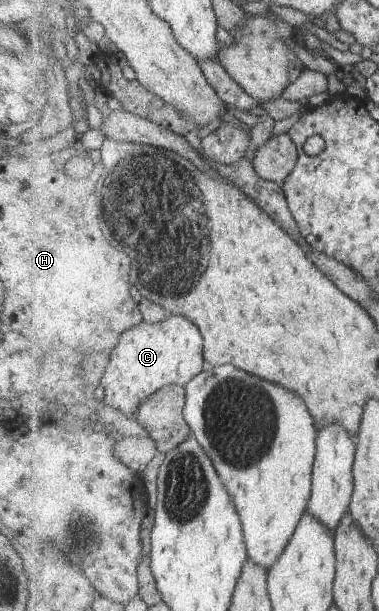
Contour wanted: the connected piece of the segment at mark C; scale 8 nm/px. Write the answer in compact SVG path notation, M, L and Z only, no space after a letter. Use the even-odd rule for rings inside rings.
M171 316L165 322L141 324L127 329L110 353L103 380L104 399L107 406L128 417L135 417L139 405L152 394L169 385L186 387L203 372L204 334L189 318Z

